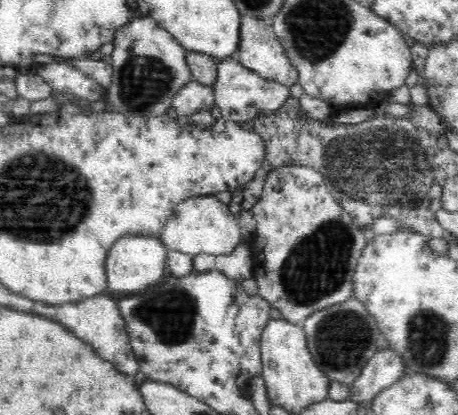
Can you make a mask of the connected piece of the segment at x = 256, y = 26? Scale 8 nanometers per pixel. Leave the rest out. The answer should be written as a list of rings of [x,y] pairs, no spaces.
[[[240,16],[240,43],[235,58],[243,67],[258,73],[267,80],[276,81],[288,88],[298,83],[298,71],[286,56],[284,47],[269,20]]]

